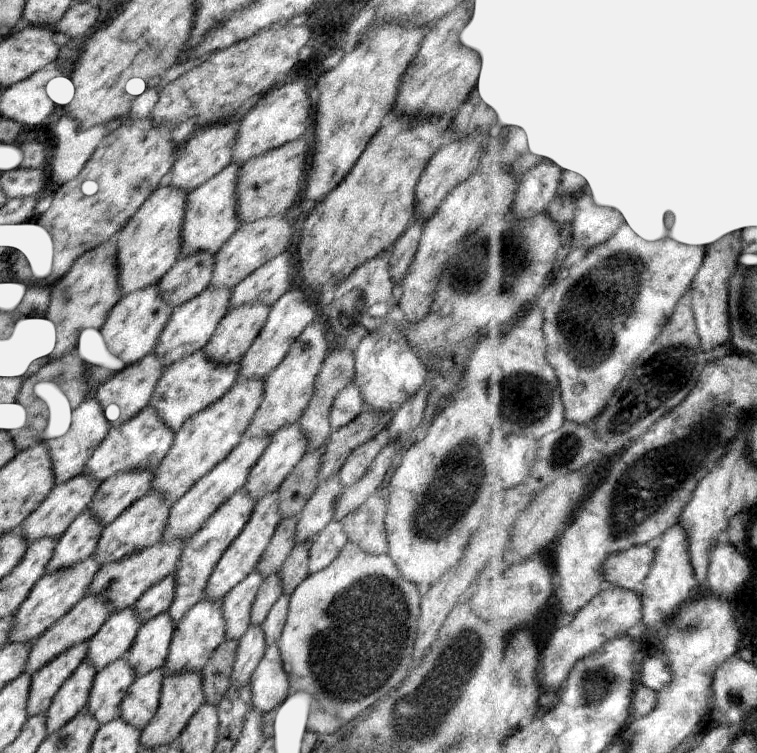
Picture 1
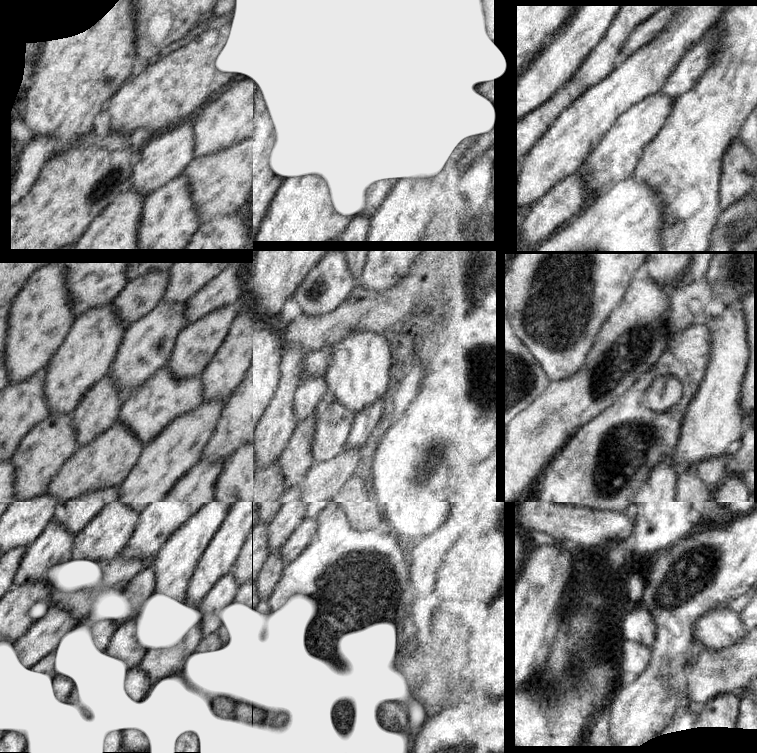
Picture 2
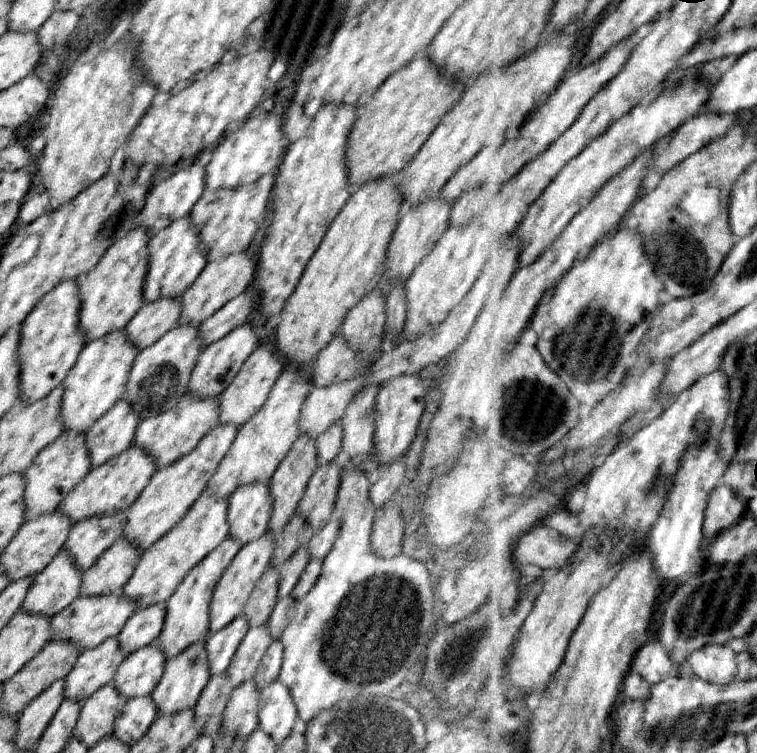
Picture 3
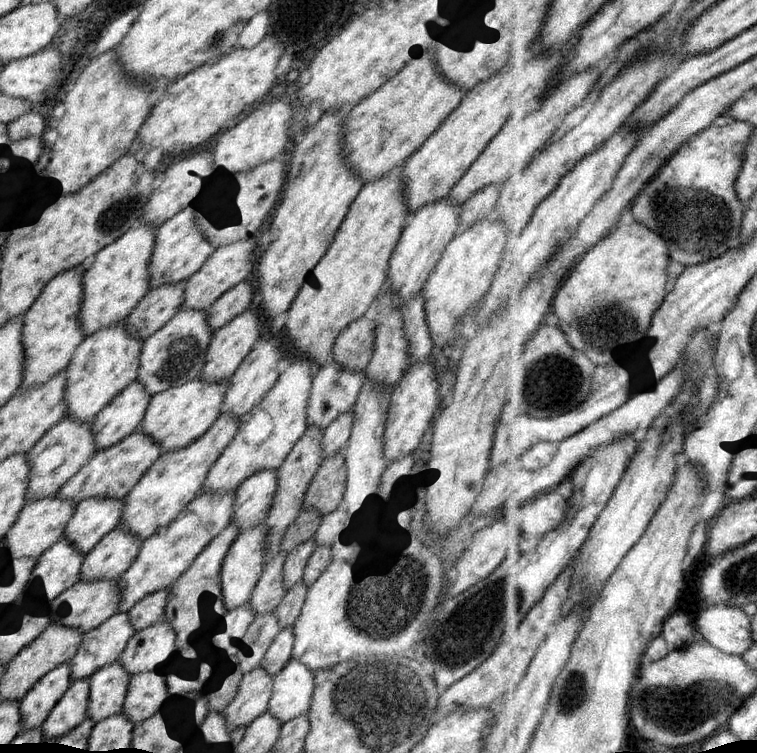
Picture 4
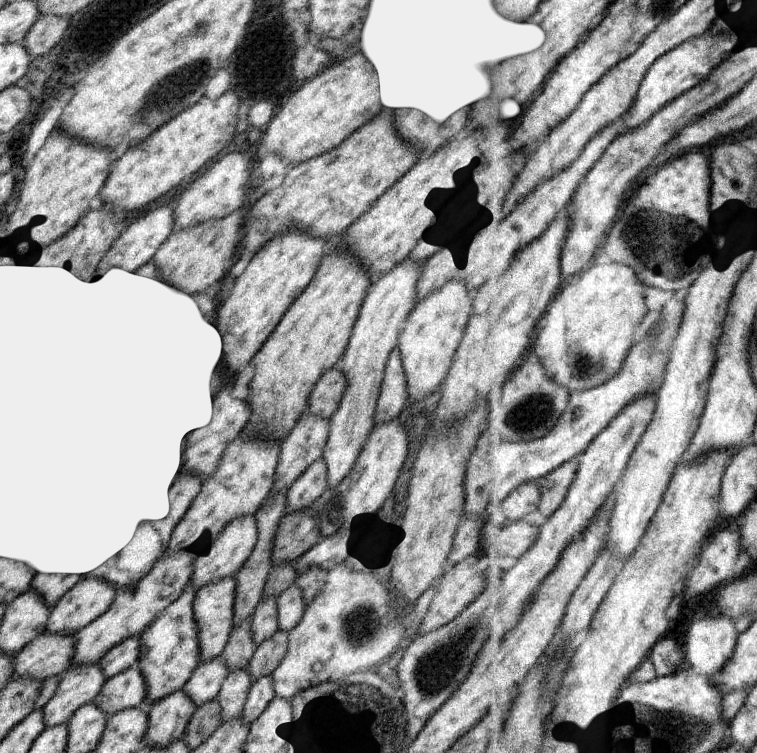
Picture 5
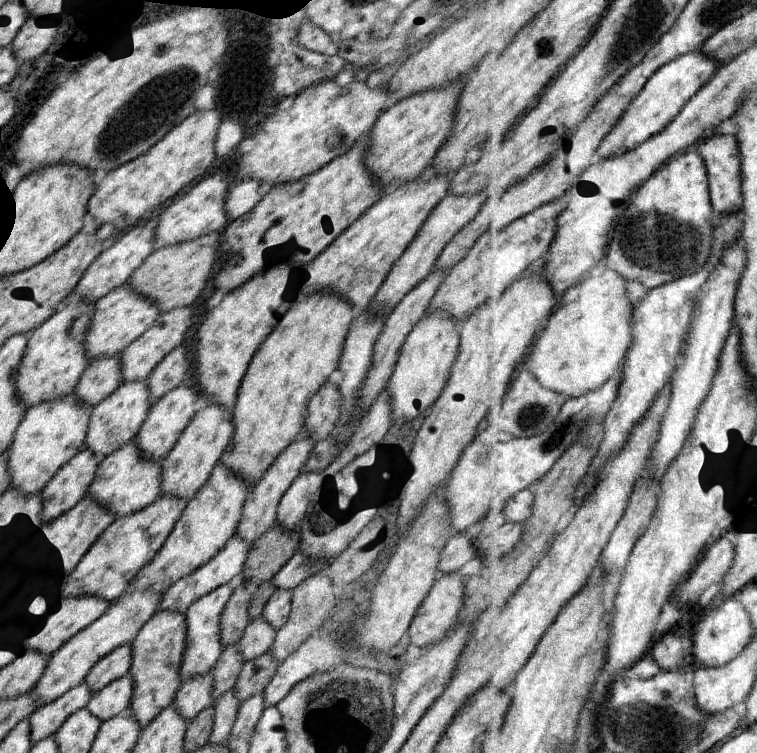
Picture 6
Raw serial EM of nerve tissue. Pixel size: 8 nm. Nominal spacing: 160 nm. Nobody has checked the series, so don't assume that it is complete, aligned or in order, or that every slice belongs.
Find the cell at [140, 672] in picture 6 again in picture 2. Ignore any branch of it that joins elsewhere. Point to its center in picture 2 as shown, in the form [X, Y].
[174, 566]

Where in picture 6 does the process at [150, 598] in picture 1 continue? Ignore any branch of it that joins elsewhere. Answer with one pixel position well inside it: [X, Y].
[116, 665]

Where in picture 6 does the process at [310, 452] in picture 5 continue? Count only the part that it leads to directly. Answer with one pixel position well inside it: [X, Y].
[260, 511]

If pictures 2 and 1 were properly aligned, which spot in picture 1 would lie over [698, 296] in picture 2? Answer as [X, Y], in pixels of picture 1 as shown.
[730, 330]

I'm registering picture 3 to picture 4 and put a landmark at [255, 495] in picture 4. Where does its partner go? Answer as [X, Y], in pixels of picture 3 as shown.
[237, 528]

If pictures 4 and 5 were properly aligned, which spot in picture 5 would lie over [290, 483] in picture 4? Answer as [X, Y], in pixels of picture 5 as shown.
[272, 515]

